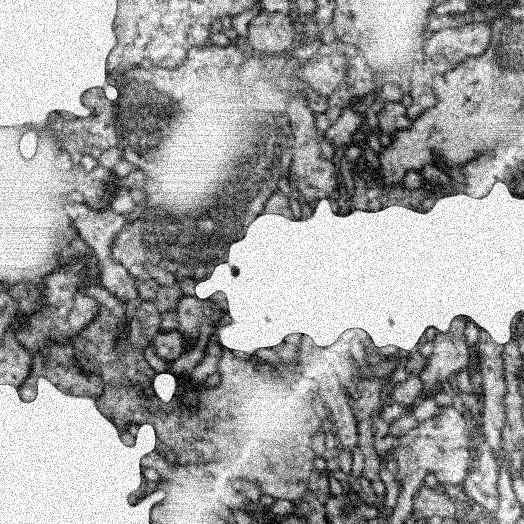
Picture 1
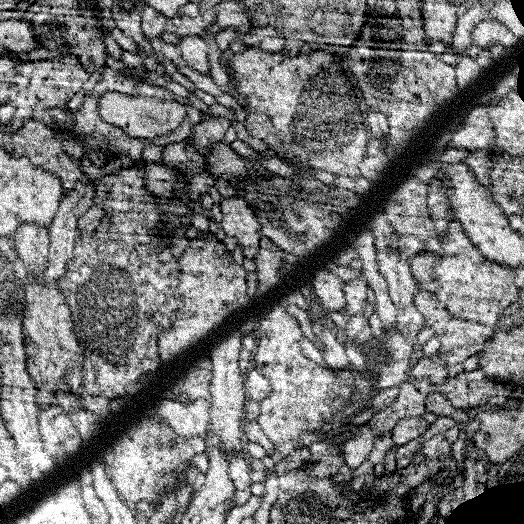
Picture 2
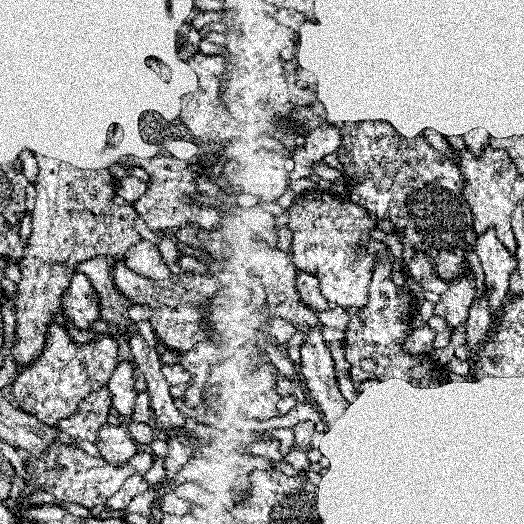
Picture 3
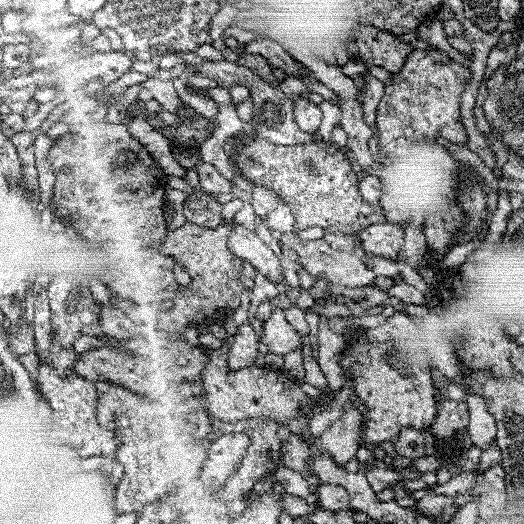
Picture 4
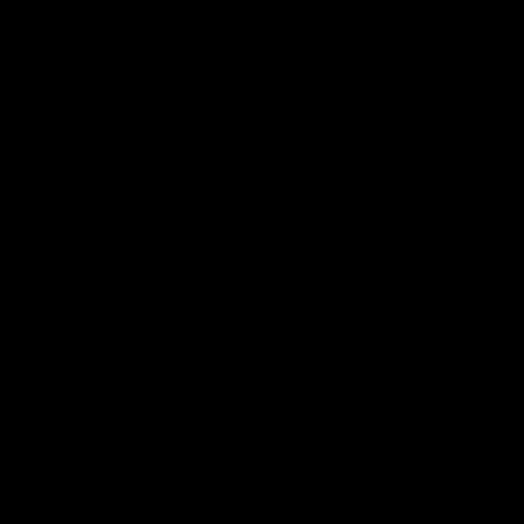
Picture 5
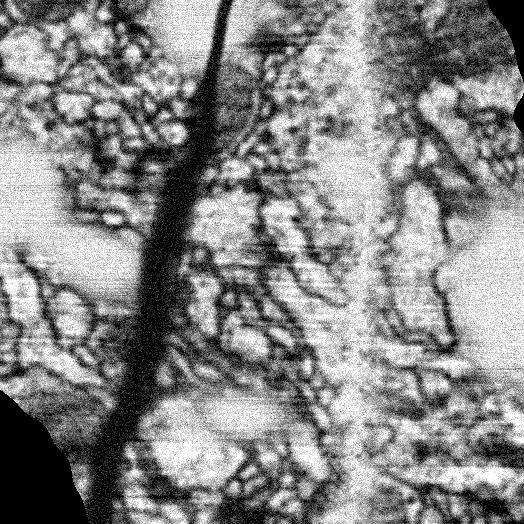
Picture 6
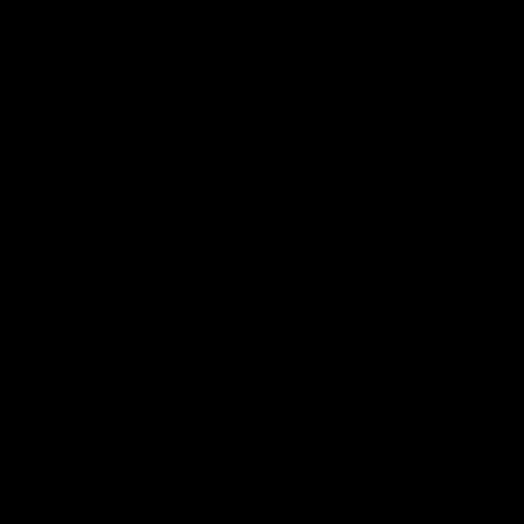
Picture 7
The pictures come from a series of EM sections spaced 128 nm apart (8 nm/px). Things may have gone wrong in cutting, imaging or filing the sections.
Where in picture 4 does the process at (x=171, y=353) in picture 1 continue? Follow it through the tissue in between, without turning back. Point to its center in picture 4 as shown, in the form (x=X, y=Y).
(x=307, y=118)

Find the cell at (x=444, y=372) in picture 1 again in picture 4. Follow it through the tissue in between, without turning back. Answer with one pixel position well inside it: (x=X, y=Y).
(x=73, y=314)

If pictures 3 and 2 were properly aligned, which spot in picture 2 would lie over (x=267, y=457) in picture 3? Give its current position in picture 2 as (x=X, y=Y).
(x=313, y=441)

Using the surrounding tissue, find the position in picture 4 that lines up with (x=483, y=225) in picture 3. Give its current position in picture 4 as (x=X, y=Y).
(x=63, y=364)

